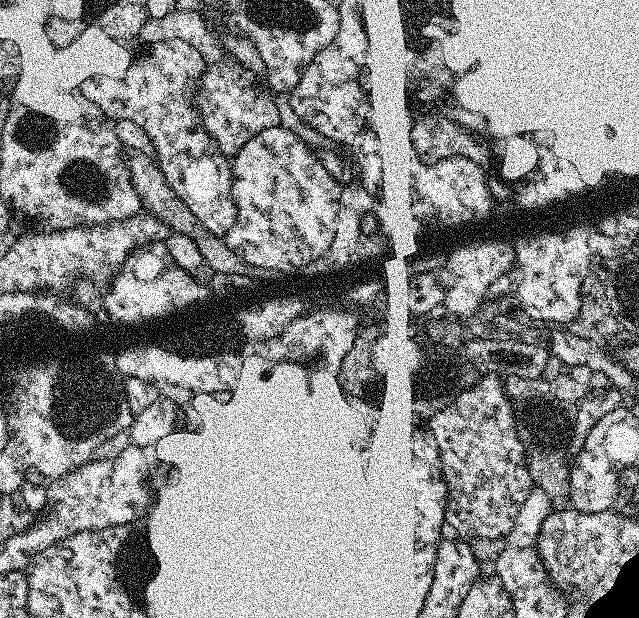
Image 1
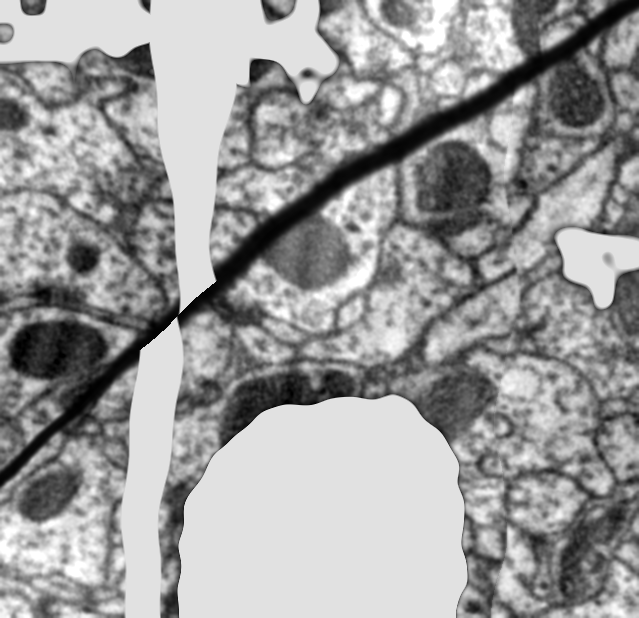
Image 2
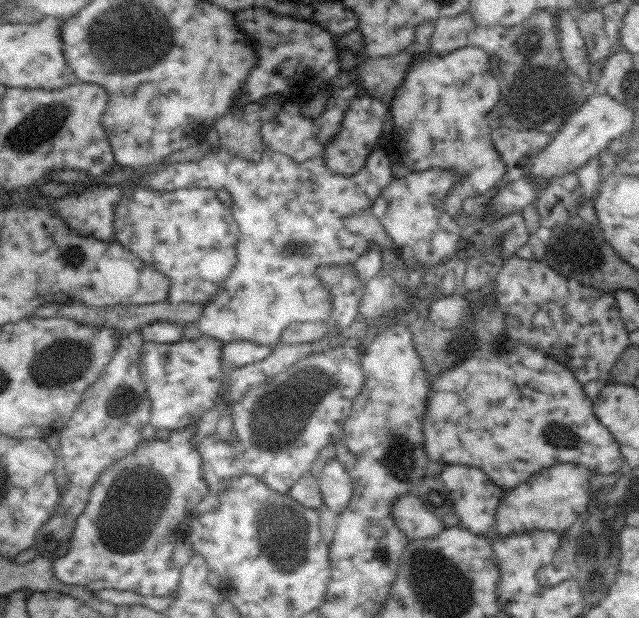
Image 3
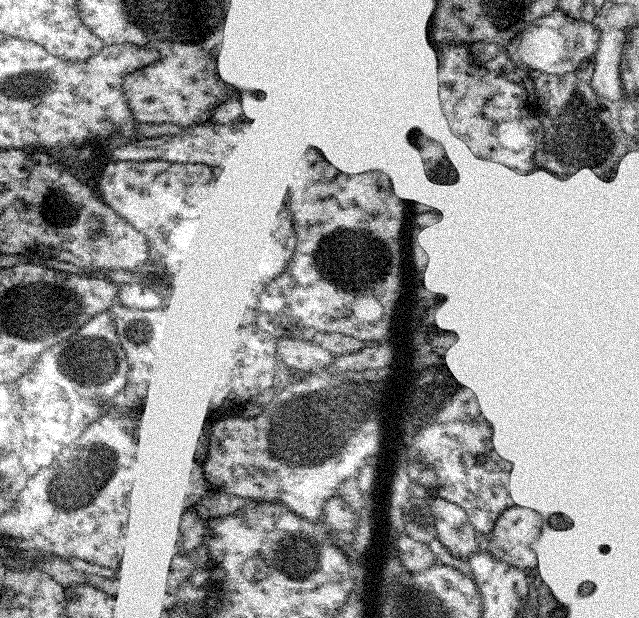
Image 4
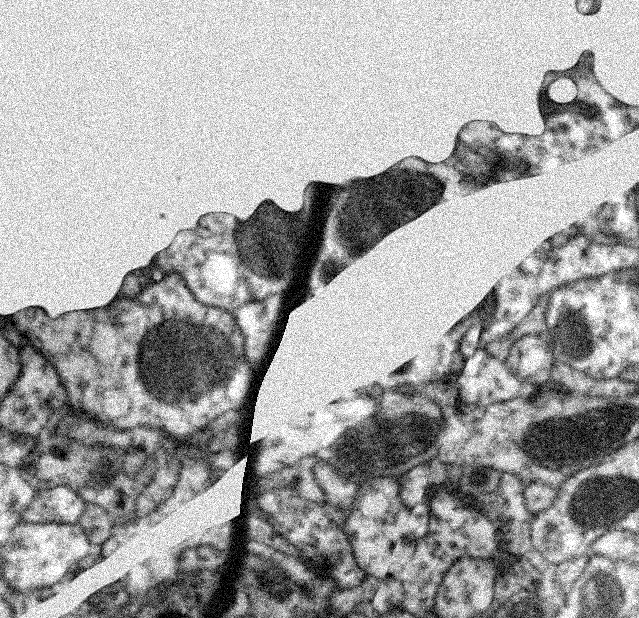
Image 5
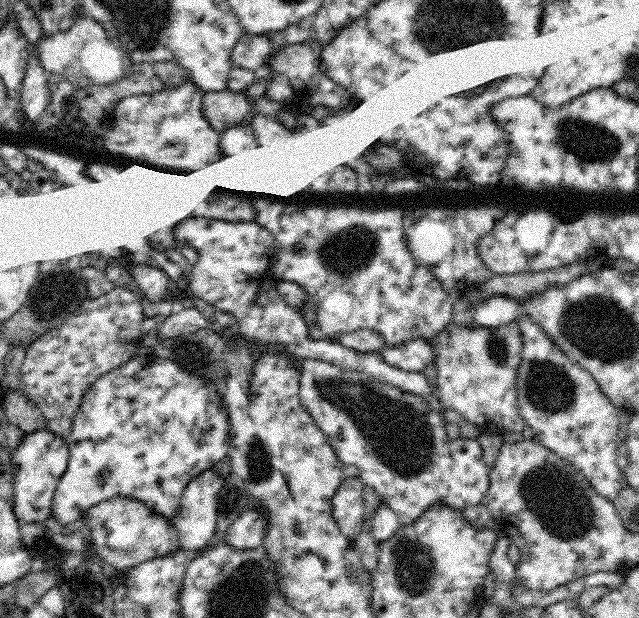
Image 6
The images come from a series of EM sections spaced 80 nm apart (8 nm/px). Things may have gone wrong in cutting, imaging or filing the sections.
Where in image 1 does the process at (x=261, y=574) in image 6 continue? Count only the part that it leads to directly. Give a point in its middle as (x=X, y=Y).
(x=80, y=594)

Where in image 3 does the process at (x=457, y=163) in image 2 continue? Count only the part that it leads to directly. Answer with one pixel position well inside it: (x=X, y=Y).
(x=440, y=112)

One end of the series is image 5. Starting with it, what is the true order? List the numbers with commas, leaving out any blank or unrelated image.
5, 2, 4, 6, 3, 1

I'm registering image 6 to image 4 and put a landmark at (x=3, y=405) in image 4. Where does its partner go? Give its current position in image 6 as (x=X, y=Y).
(x=637, y=435)

